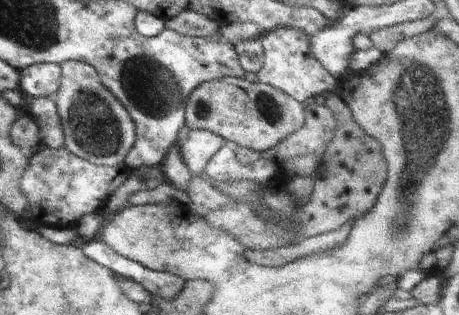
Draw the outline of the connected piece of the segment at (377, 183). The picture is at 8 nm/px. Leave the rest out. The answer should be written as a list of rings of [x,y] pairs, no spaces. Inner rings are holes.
[[[336,93],[324,99],[322,106],[328,107],[334,115],[336,130],[313,177],[309,201],[304,204],[304,211],[294,227],[296,233],[302,233],[306,238],[336,231],[350,219],[369,213],[386,183],[388,171],[380,143],[362,131],[348,105]]]

